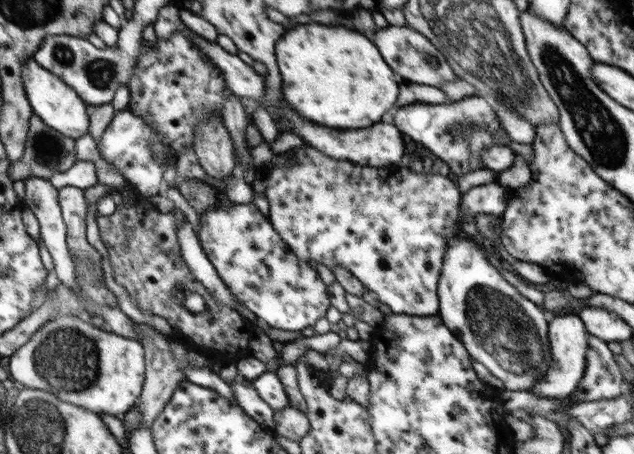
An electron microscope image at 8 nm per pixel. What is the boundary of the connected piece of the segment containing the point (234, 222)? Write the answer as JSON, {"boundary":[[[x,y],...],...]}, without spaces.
{"boundary":[[[232,203],[230,208],[222,209],[218,206],[200,214],[198,238],[218,276],[240,303],[271,328],[302,331],[308,326],[314,327],[316,320],[324,318],[331,306],[327,285],[320,279],[315,264],[298,259],[286,242],[282,241],[278,232],[274,231],[271,221],[262,215],[254,203]]]}

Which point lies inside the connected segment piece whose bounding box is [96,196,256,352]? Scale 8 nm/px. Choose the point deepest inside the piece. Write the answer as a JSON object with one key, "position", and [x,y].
{"position":[146,259]}

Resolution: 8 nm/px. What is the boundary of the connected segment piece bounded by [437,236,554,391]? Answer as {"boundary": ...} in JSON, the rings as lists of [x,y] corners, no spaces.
{"boundary":[[[458,237],[454,242],[450,242],[450,246],[446,246],[446,254],[444,254],[444,264],[442,264],[442,274],[437,282],[437,294],[439,297],[439,317],[443,323],[453,331],[454,336],[464,345],[464,348],[470,353],[474,361],[483,364],[492,375],[504,383],[505,391],[528,391],[536,382],[540,382],[547,374],[548,370],[553,366],[552,357],[549,347],[549,321],[545,315],[545,310],[537,306],[534,302],[524,298],[516,288],[508,281],[504,280],[504,276],[500,274],[498,268],[490,264],[490,260],[486,258],[486,254],[482,252],[480,245],[477,245],[471,238]]]}

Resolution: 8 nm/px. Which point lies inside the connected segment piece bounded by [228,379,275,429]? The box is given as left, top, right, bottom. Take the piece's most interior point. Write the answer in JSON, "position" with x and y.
{"position":[247,397]}

